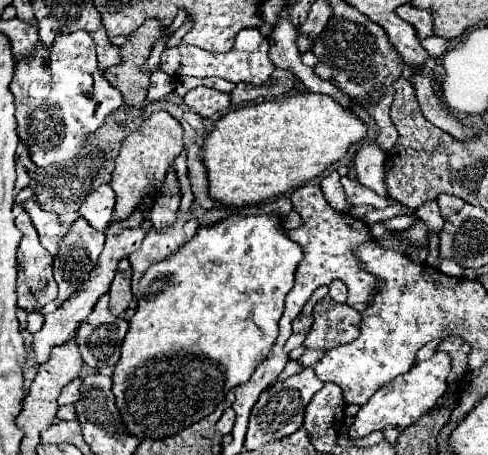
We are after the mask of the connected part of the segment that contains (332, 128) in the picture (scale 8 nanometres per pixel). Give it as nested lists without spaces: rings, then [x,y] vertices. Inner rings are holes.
[[[305,92],[289,96],[285,100],[261,102],[255,106],[239,108],[223,116],[203,142],[201,158],[209,170],[209,194],[223,204],[241,208],[293,192],[295,188],[301,188],[309,180],[321,176],[329,166],[339,162],[351,146],[359,144],[367,136],[369,126],[353,110],[341,106],[333,96],[327,94]]]

